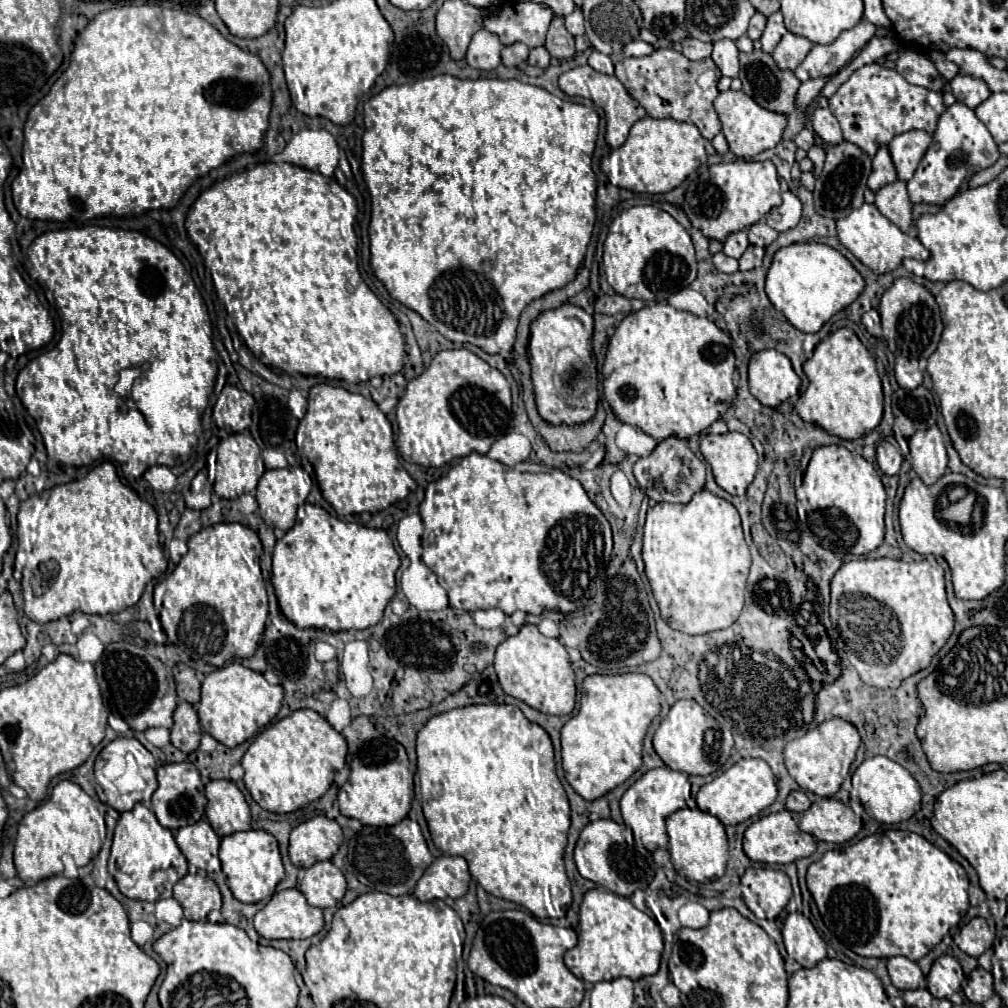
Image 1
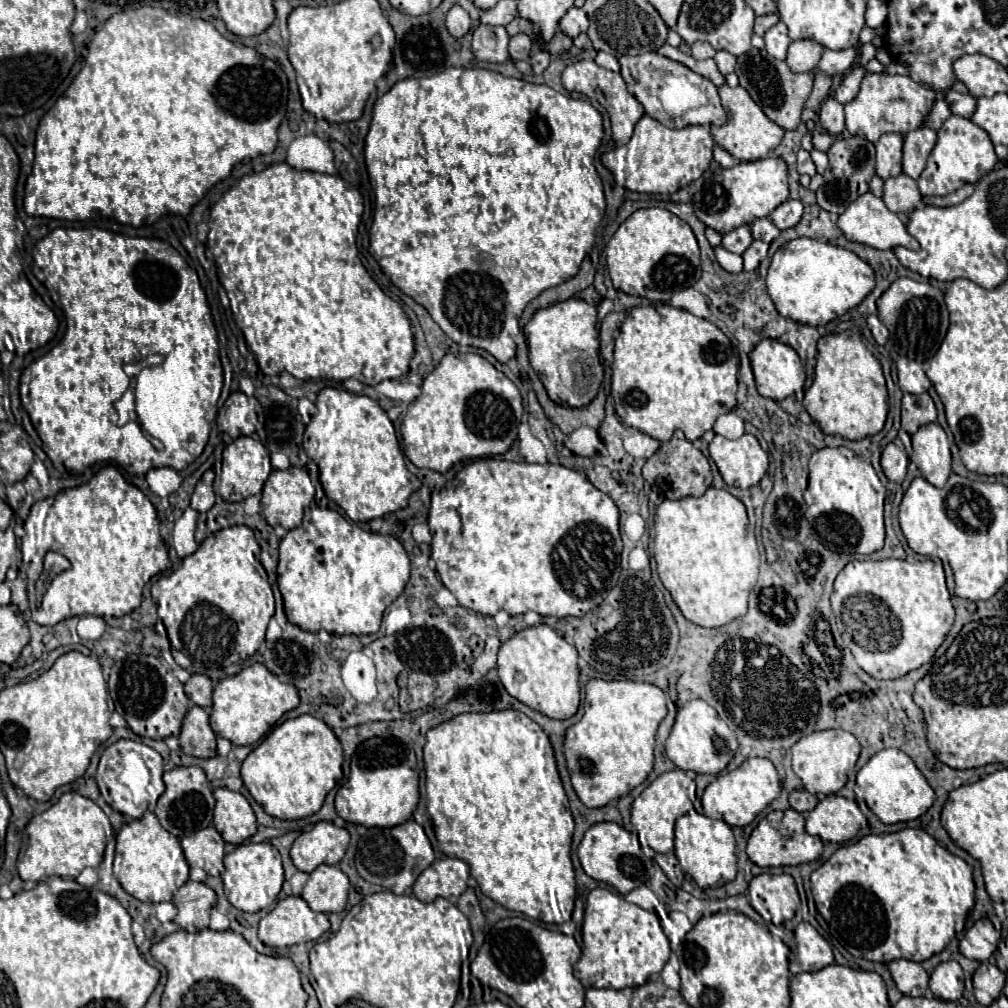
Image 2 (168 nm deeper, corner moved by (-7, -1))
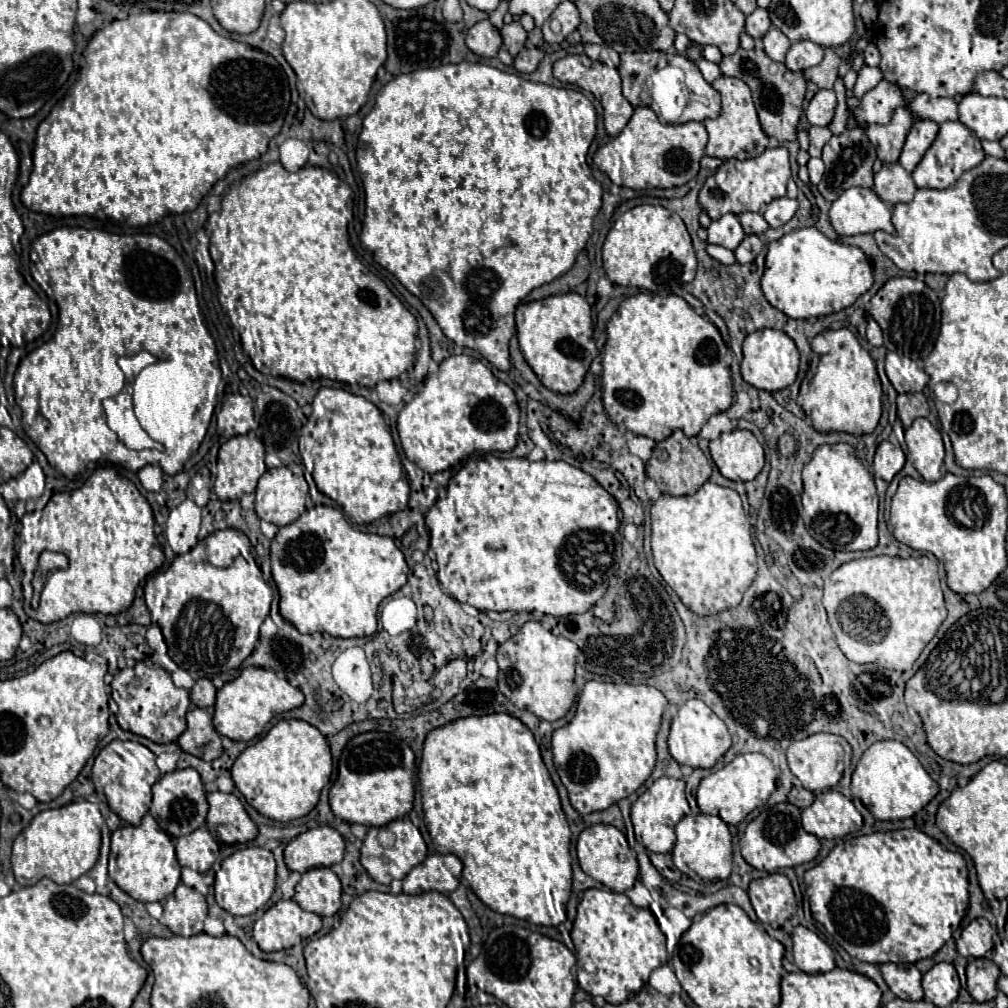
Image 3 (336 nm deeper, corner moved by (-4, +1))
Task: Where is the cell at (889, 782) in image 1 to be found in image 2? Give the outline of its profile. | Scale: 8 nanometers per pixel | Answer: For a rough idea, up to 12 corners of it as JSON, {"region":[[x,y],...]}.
{"region":[[900,749],[856,777],[882,823],[924,815],[936,795]]}

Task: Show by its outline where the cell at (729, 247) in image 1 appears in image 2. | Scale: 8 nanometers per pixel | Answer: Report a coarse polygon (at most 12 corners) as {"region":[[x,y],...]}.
{"region":[[748,225],[736,227],[722,237],[722,247],[742,255],[752,233]]}

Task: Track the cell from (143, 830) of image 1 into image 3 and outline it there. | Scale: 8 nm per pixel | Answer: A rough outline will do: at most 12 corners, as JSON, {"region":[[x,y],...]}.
{"region":[[147,813],[111,833],[109,877],[133,899],[181,881],[171,837]]}

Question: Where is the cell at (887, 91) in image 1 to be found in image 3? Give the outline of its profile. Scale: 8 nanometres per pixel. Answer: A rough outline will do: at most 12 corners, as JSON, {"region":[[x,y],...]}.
{"region":[[881,81],[855,109],[861,127],[889,123],[907,105],[901,89]]}

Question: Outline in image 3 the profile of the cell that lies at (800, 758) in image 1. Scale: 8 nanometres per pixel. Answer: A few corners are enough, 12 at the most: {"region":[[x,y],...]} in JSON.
{"region":[[817,733],[787,749],[791,773],[809,791],[837,785],[851,745]]}

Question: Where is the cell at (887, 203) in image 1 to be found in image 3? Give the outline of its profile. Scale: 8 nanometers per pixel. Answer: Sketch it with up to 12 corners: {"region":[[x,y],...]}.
{"region":[[883,163],[873,191],[889,205],[909,203],[917,191],[899,163]]}

